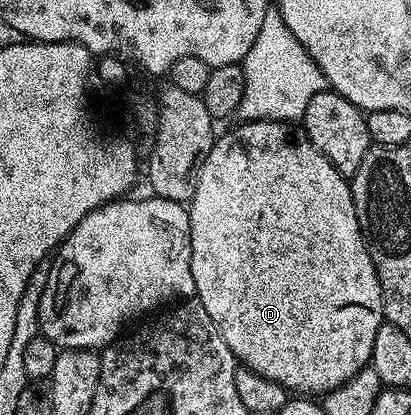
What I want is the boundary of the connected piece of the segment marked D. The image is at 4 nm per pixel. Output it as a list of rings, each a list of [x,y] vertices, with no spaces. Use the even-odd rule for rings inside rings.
[[[273,119],[243,121],[232,131],[216,138],[211,152],[199,164],[193,179],[189,200],[189,229],[191,230],[191,268],[193,269],[194,298],[203,306],[205,313],[213,317],[213,325],[225,337],[225,345],[233,349],[236,360],[250,371],[256,371],[269,381],[286,387],[288,392],[303,397],[322,397],[328,391],[336,391],[355,374],[368,366],[373,353],[373,340],[377,329],[385,322],[383,318],[383,294],[377,277],[377,269],[369,257],[367,243],[363,240],[361,225],[357,221],[357,209],[353,205],[353,193],[348,176],[342,175],[308,140],[302,130],[291,123]]]

